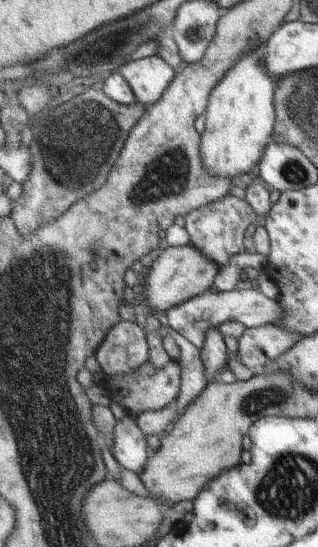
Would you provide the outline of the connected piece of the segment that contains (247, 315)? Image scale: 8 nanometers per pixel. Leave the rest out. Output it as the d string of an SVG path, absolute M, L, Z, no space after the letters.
M257 287L218 293L206 291L190 298L189 301L182 302L181 305L174 306L166 312L166 315L168 325L198 349L204 345L205 332L225 321L239 321L247 329L252 329L266 324L283 323L287 316L279 305L279 299L269 299Z

